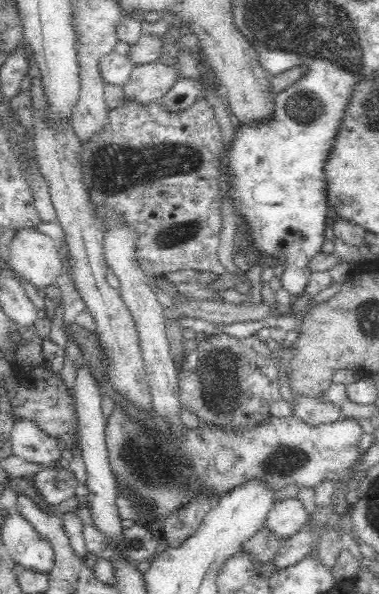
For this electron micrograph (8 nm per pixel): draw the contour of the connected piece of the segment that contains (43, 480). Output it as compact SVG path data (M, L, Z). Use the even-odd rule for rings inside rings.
M45 468L36 473L34 478L43 502L54 508L76 494L78 480L72 469Z

